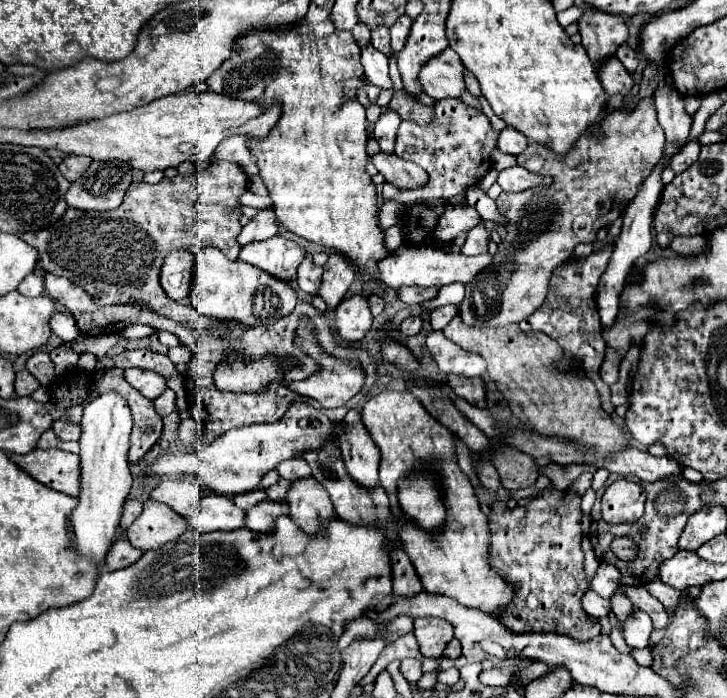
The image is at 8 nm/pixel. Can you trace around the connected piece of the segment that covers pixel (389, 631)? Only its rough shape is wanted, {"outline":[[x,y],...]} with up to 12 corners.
{"outline":[[397,617],[379,631],[387,643],[413,631],[413,619]]}

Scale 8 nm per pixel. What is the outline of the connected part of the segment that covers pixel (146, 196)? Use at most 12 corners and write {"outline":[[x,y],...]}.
{"outline":[[243,165],[131,183],[109,211],[69,207],[17,233],[37,265],[99,305],[139,303],[189,329],[173,307],[169,251],[239,255]]}

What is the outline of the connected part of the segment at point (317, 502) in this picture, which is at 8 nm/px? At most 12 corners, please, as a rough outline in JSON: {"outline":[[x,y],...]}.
{"outline":[[295,481],[287,505],[311,537],[337,517],[327,489]]}

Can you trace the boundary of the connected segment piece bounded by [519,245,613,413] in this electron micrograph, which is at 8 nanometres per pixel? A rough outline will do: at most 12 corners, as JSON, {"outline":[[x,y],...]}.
{"outline":[[613,245],[555,269],[545,305],[553,325],[529,325],[581,361],[601,407],[613,413],[599,377],[605,357],[595,289]]}

